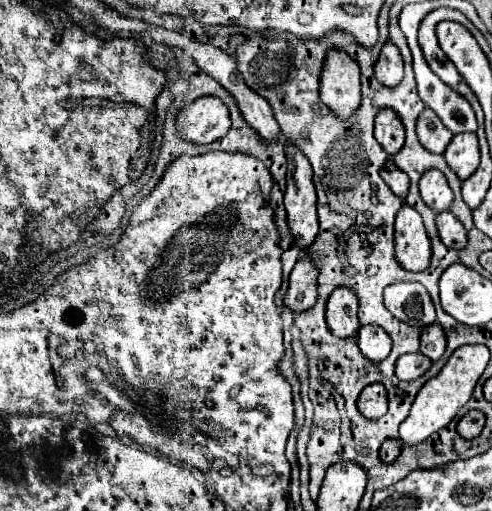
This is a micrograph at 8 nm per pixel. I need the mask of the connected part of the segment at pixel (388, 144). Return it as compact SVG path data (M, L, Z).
M385 108L375 118L375 138L385 148L389 156L395 156L405 142L405 126L401 124L401 118L391 110Z

